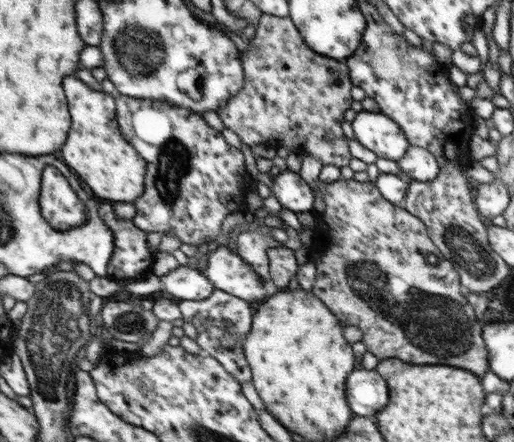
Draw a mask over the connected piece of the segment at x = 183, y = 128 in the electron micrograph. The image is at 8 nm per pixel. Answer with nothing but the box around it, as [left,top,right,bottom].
[114,91,251,246]

